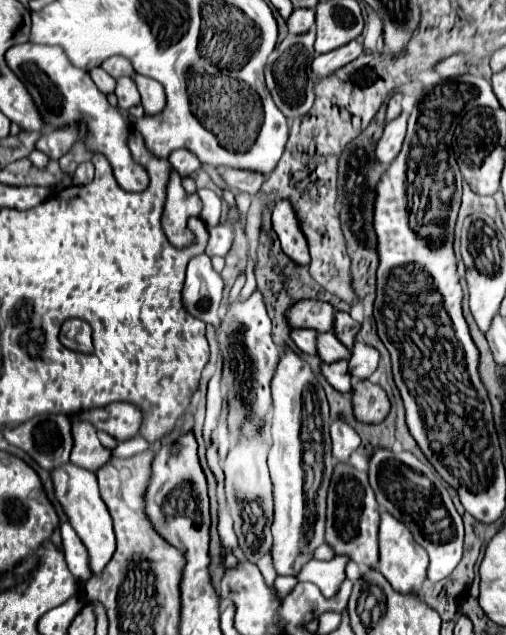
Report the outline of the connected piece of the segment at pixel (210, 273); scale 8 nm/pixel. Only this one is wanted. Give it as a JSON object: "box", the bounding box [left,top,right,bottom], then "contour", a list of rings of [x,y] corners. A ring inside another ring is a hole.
{"box":[182,254,224,330],"contour":[[[206,254],[192,258],[186,270],[186,282],[182,290],[184,308],[194,318],[200,318],[202,322],[212,324],[216,330],[220,330],[222,320],[218,316],[218,308],[222,304],[222,292],[224,280],[212,268],[210,258]]]}

